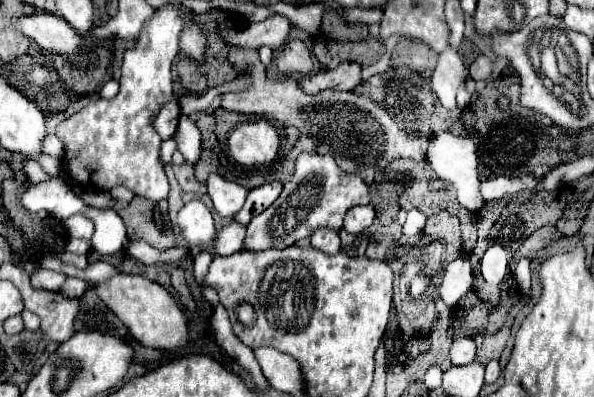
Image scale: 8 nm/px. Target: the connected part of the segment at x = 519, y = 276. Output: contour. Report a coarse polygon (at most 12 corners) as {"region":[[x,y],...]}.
{"region":[[530,260],[516,264],[514,280],[522,290],[530,288]]}

